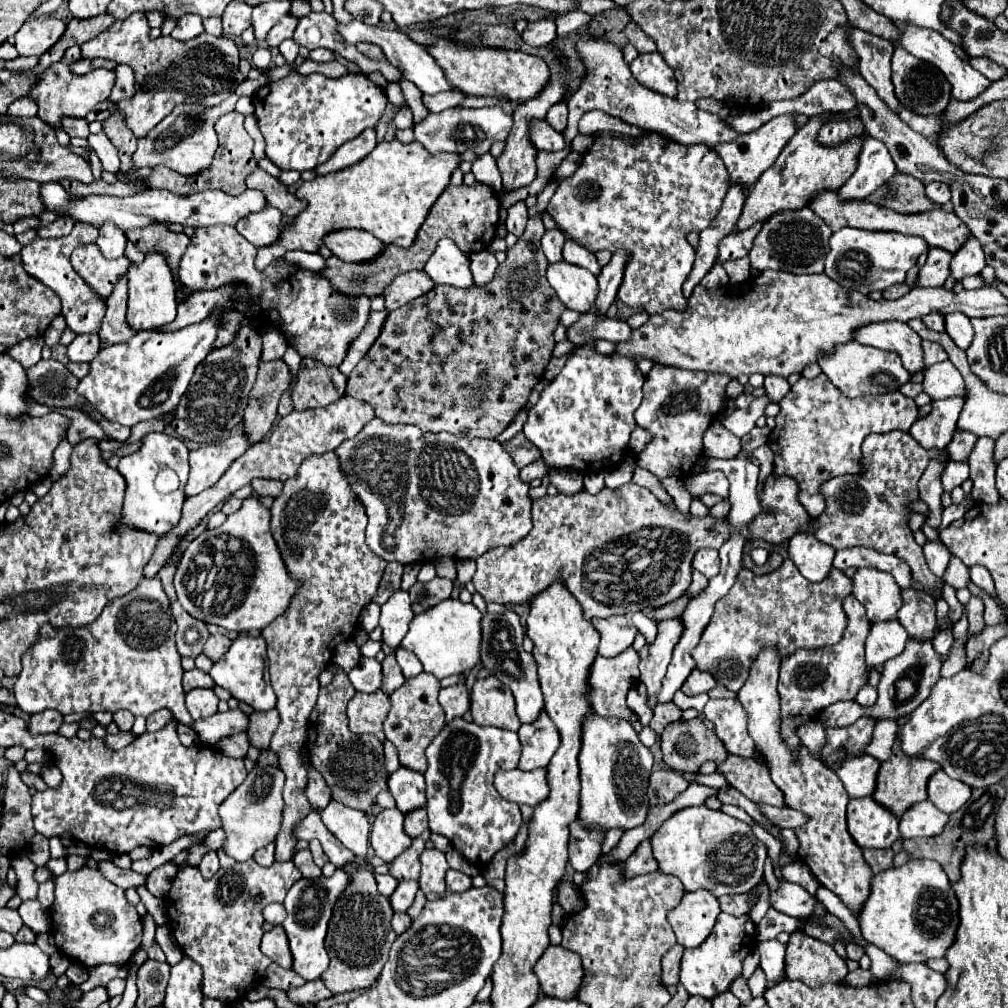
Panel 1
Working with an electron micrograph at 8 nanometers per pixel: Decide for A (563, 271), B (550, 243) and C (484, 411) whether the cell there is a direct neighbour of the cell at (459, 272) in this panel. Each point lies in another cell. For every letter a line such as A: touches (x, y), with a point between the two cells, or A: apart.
A: apart
B: apart
C: touches (453, 287)

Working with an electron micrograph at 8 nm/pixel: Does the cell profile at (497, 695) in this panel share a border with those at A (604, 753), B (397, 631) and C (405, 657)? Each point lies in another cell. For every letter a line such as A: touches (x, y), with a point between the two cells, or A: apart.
A: apart
B: apart
C: apart

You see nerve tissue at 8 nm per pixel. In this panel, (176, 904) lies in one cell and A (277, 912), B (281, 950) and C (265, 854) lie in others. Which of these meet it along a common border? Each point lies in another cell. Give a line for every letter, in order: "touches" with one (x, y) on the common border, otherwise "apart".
A: touches (265, 906)
B: touches (263, 952)
C: touches (261, 865)

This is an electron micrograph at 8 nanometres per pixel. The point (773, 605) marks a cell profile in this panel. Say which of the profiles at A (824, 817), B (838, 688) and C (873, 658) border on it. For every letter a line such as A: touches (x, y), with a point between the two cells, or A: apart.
A: touches (755, 658)
B: touches (829, 645)
C: apart

